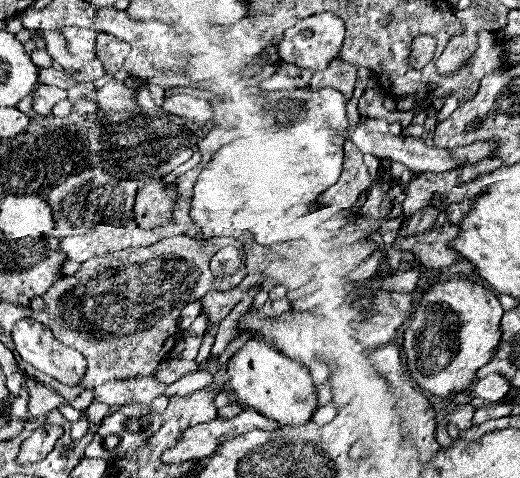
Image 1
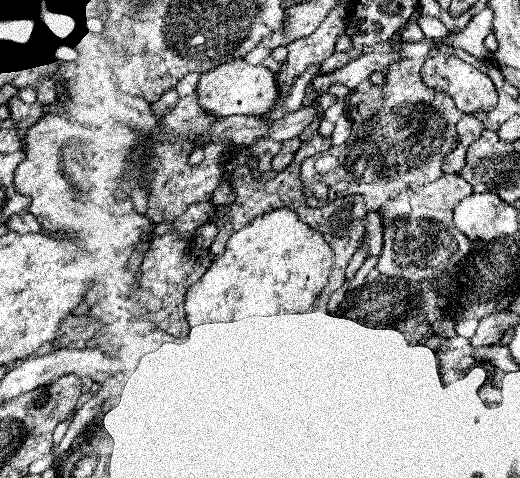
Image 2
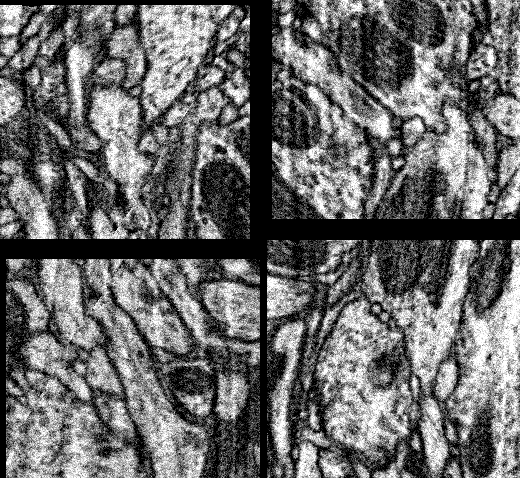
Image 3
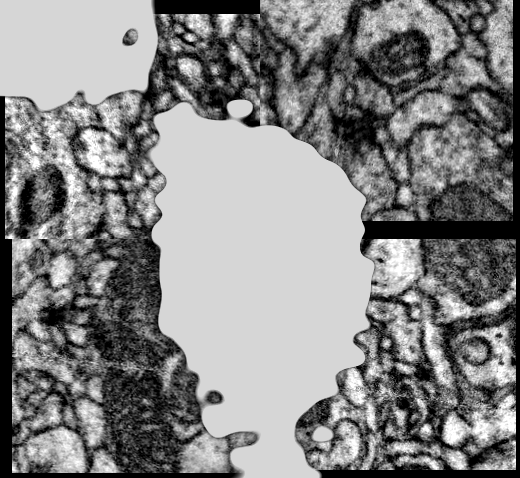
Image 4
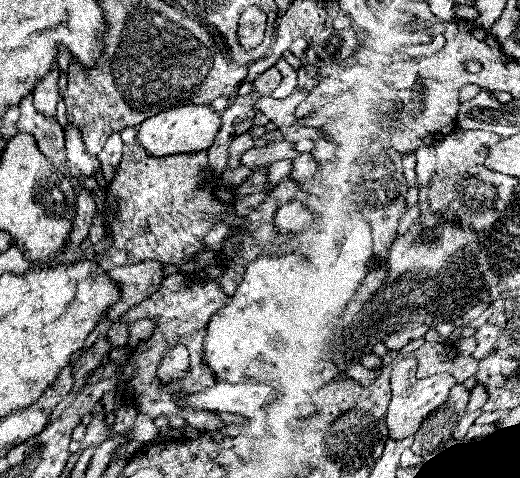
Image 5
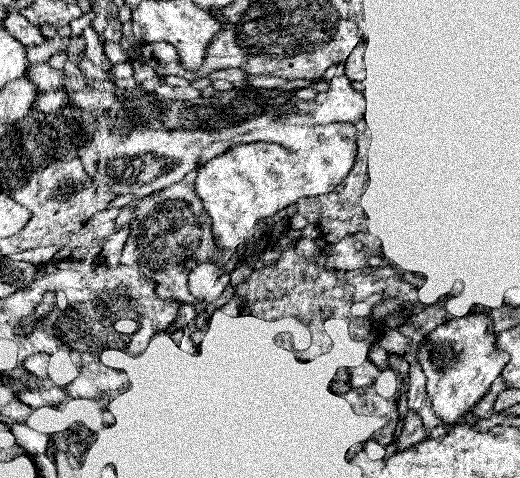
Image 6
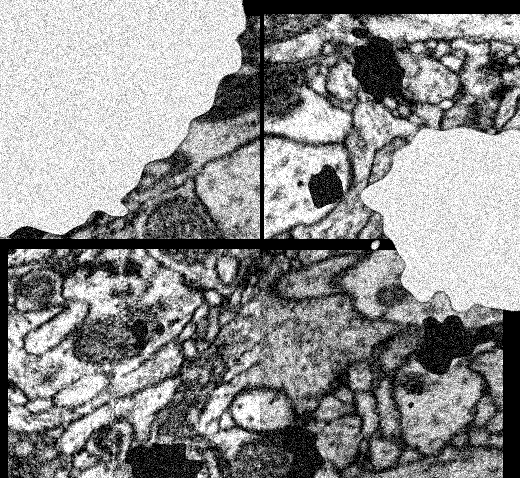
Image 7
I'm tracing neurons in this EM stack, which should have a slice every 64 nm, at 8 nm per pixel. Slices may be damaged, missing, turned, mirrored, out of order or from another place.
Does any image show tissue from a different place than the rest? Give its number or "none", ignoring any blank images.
3

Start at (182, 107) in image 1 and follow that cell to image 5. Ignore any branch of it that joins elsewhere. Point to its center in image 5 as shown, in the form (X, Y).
(397, 341)

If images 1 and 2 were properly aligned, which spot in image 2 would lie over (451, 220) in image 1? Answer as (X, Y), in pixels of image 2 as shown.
(89, 292)

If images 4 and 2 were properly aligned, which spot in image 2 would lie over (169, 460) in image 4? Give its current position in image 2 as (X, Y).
(503, 248)

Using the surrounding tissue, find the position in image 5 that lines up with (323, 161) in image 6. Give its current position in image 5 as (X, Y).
(241, 340)

